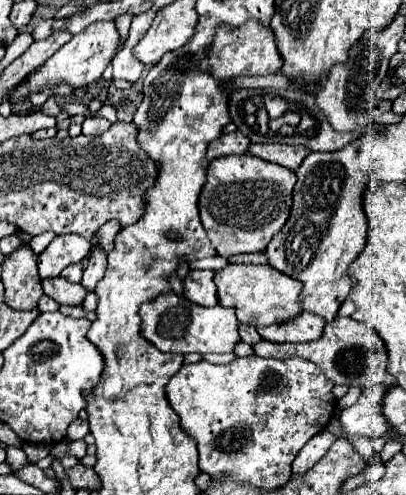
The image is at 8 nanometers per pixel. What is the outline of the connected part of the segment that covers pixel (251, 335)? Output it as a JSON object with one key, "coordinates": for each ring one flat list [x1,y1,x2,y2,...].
{"coordinates":[[239,325,239,335,249,345,255,345,255,343,261,341,261,337,259,337,259,333,257,333,257,329,253,325]]}

